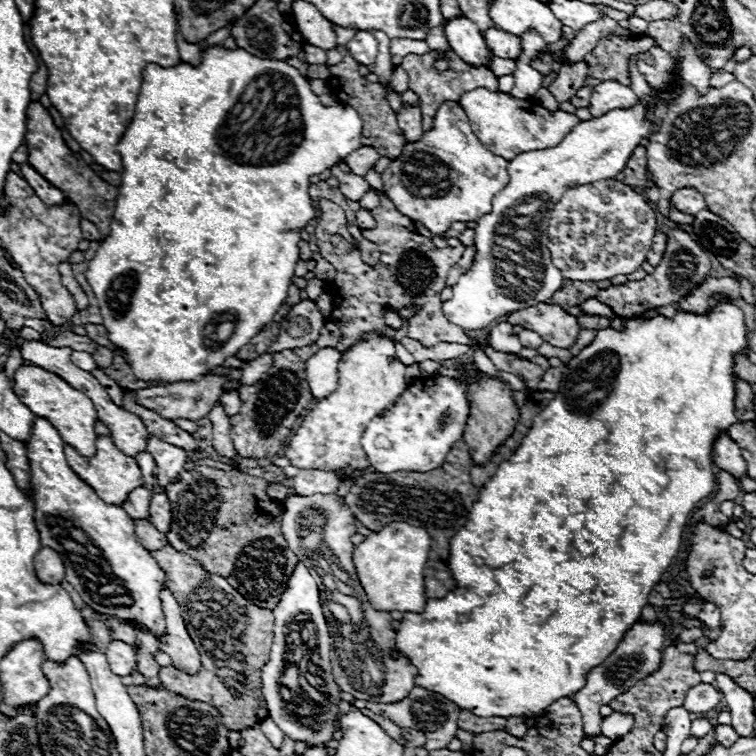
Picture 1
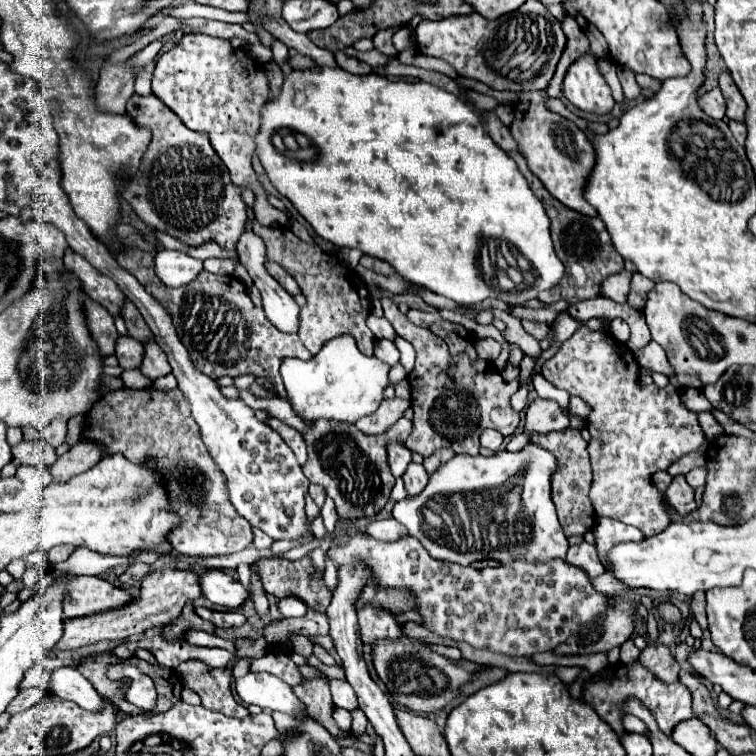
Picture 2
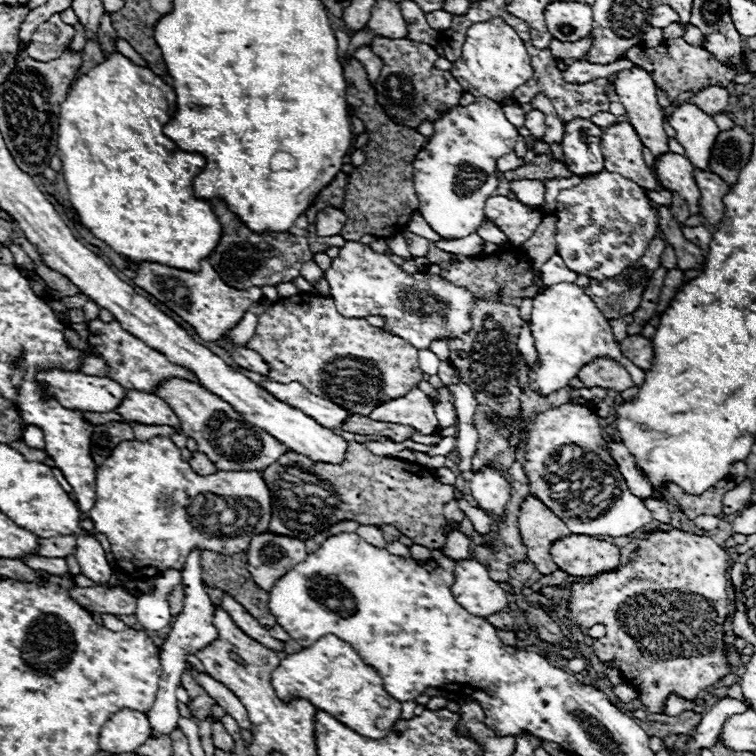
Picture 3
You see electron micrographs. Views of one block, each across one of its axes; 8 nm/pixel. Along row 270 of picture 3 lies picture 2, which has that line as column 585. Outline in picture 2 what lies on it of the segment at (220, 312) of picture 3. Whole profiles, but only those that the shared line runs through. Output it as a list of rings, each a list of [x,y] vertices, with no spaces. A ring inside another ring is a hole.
[[[520,92],[520,102],[516,106],[514,122],[510,126],[512,136],[520,144],[522,156],[528,162],[528,168],[540,178],[546,190],[558,198],[564,206],[586,214],[598,216],[598,212],[582,198],[582,190],[586,188],[586,178],[590,178],[590,170],[594,168],[594,148],[586,134],[570,120],[552,114],[544,106],[546,92]]]

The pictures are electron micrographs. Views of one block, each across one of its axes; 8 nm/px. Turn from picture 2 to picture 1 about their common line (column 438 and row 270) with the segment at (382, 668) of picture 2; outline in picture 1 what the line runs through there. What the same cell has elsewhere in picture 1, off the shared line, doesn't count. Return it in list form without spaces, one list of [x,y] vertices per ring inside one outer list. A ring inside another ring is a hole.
[[[672,228],[672,230],[668,232],[668,246],[666,246],[664,258],[662,258],[662,262],[654,268],[652,274],[648,274],[644,280],[638,280],[638,282],[626,282],[626,284],[622,284],[622,286],[612,286],[612,288],[608,288],[608,290],[602,290],[602,292],[598,292],[596,298],[598,298],[600,302],[610,304],[612,310],[614,310],[620,318],[642,316],[644,310],[658,308],[658,306],[664,306],[664,304],[676,304],[676,308],[678,308],[680,298],[686,296],[692,288],[696,288],[696,286],[700,284],[700,280],[704,280],[706,274],[710,274],[710,268],[712,268],[710,258],[708,258],[708,254],[702,250],[702,246],[700,246],[696,240],[692,240],[692,236],[690,236],[688,232],[684,232],[682,228]]]

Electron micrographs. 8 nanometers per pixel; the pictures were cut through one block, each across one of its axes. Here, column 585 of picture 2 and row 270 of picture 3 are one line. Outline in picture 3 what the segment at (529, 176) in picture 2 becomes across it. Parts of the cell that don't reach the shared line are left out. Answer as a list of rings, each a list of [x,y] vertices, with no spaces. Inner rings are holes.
[[[214,200],[212,202],[212,208],[214,208],[214,214],[218,216],[220,226],[222,226],[222,236],[220,236],[220,242],[214,248],[214,252],[208,256],[208,262],[214,266],[214,270],[218,272],[218,276],[228,286],[232,286],[236,290],[248,290],[252,286],[256,286],[256,288],[262,288],[262,286],[278,286],[282,282],[292,282],[296,276],[300,276],[302,264],[304,262],[310,262],[312,256],[314,256],[310,252],[310,248],[308,248],[308,230],[306,230],[308,220],[306,220],[304,214],[284,234],[256,236],[222,202],[216,204],[216,200]],[[274,256],[284,258],[288,262],[288,268],[284,272],[280,272],[280,274],[270,272],[266,268],[266,260],[268,258],[274,258]]]

